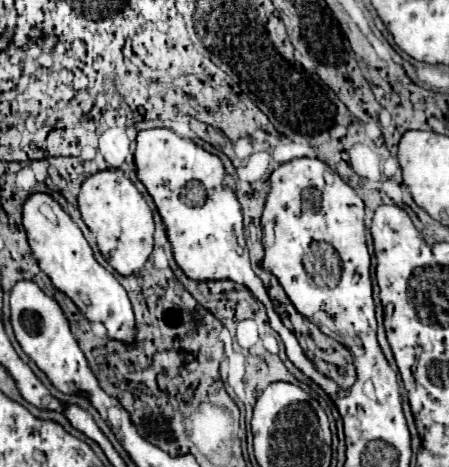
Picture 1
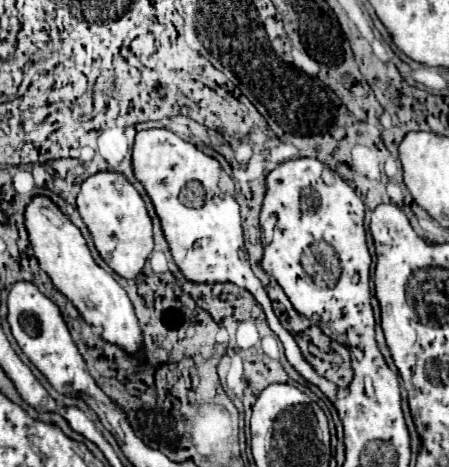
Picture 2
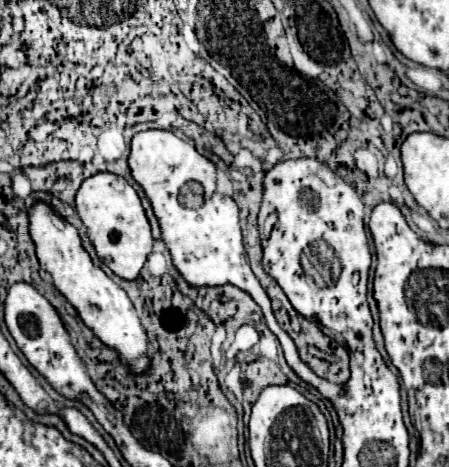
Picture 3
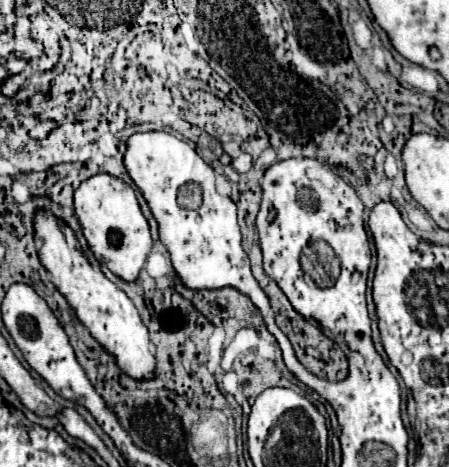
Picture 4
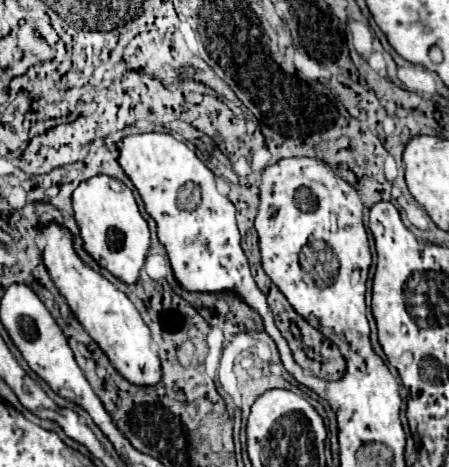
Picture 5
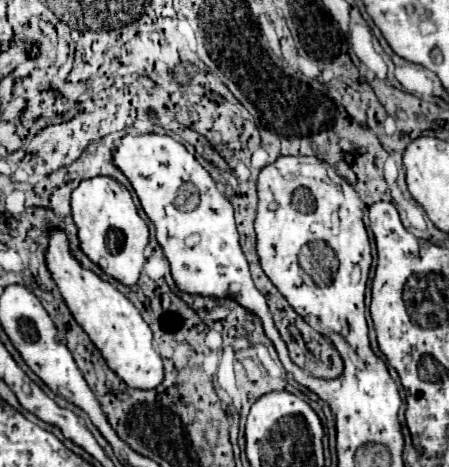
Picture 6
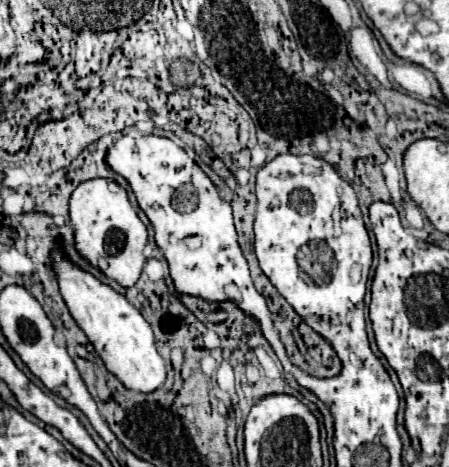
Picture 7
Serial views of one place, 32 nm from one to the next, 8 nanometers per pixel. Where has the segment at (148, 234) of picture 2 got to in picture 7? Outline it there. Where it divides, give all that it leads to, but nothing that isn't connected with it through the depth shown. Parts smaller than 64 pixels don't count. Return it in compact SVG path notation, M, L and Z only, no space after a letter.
M106 178L80 184L70 198L70 224L74 228L74 246L84 260L124 288L136 284L146 262L144 246L148 242L148 232L136 216L122 186Z

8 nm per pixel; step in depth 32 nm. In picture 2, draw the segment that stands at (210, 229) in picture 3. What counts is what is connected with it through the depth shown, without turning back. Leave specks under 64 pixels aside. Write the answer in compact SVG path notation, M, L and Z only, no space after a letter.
M142 130L134 138L132 148L132 168L136 180L144 184L172 184L172 228L168 228L166 242L170 246L172 258L186 280L196 284L222 284L232 282L244 290L248 290L254 300L262 306L270 330L280 338L288 362L300 372L302 378L320 380L312 366L300 356L296 342L292 336L282 330L278 318L272 312L272 304L268 294L264 292L260 280L252 274L248 264L248 254L244 248L244 238L240 230L240 212L238 204L230 194L222 194L218 190L218 174L220 164L200 152L194 144L178 138L170 130Z

